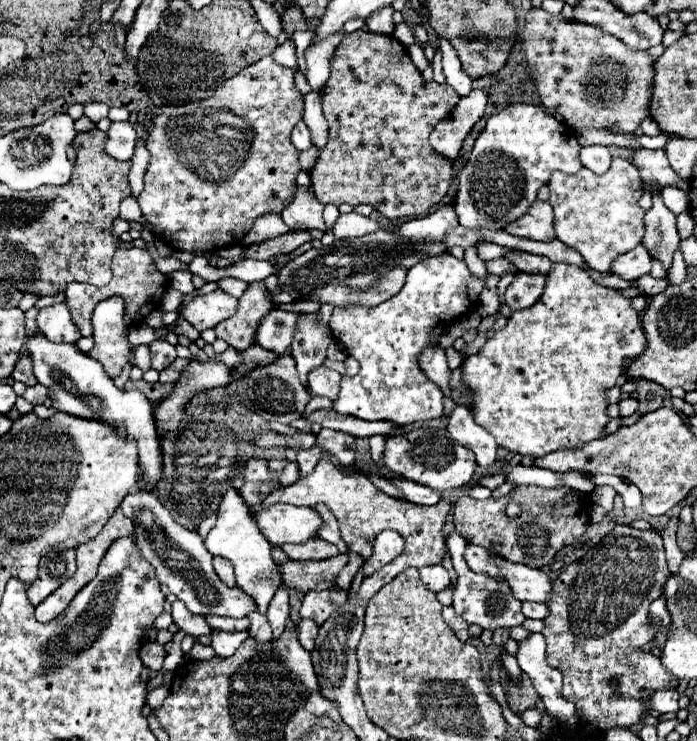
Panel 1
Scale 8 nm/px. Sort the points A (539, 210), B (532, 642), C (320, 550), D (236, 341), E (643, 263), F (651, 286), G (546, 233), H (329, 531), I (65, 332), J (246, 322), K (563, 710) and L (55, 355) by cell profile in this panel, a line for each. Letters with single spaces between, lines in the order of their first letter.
A G
B K
C
D J
E
F
H
I
L

